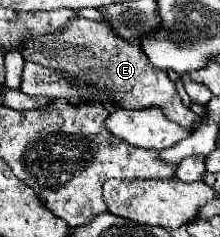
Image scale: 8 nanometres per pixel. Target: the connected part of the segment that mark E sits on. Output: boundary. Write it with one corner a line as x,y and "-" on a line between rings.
74,18
72,22
68,22
68,26
64,26
62,32
28,40
24,44
22,56
24,60
32,60
46,68
62,68
64,74
76,78
76,82
88,84
104,94
104,100
108,100
108,104
116,108
160,108
164,110
166,118
184,126
188,132
194,132
194,126
200,120
200,116
196,116
190,108
182,104
176,82
168,78
168,72
156,68
148,60
140,44
124,42
122,38
112,34
110,26
104,26
104,22

